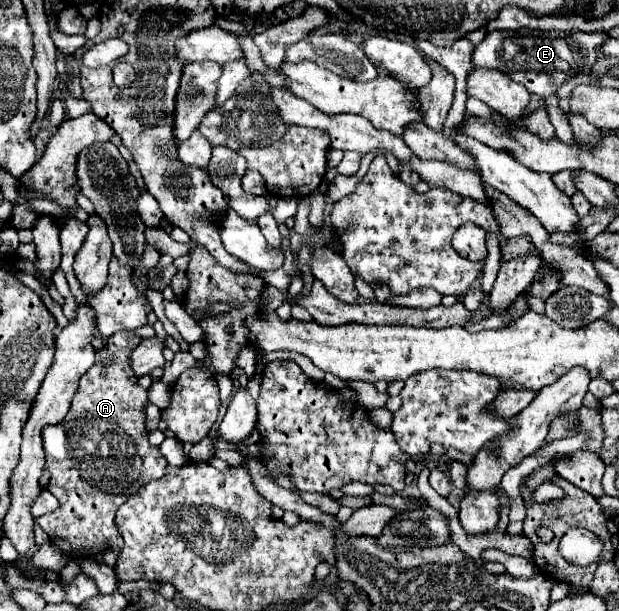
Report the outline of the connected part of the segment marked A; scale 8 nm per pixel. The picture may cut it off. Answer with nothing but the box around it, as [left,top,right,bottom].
[35,332,166,560]

